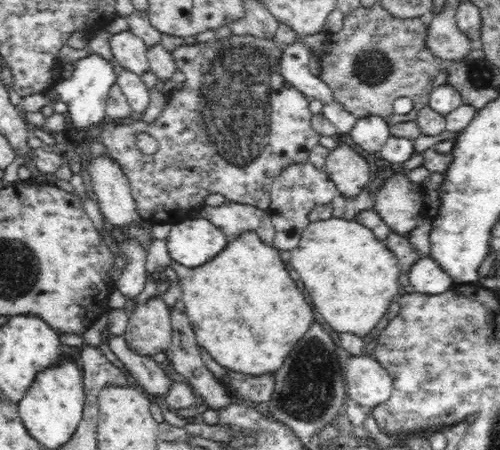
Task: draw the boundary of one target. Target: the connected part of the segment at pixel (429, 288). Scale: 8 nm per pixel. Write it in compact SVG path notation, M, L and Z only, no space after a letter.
M430 256L422 257L407 272L416 293L438 295L450 290L452 278Z

